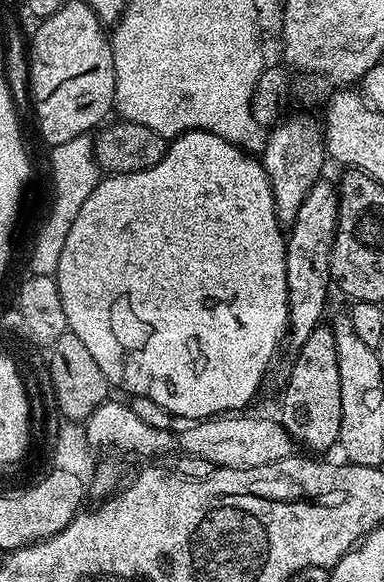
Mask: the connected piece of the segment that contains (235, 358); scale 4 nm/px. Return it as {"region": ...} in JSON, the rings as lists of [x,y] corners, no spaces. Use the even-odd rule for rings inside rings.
{"region":[[[187,131],[177,135],[167,144],[165,157],[157,165],[144,171],[124,175],[107,175],[100,178],[77,219],[73,221],[60,261],[53,276],[61,293],[61,309],[65,309],[67,329],[72,331],[89,349],[93,361],[97,361],[101,373],[105,373],[112,388],[128,391],[128,396],[148,395],[161,409],[165,409],[176,420],[198,421],[214,419],[224,413],[239,413],[255,399],[263,374],[271,367],[271,358],[288,334],[287,318],[289,301],[285,285],[285,253],[287,240],[284,228],[275,212],[273,189],[262,162],[242,147],[234,147],[225,137],[217,137],[208,131]]]}

